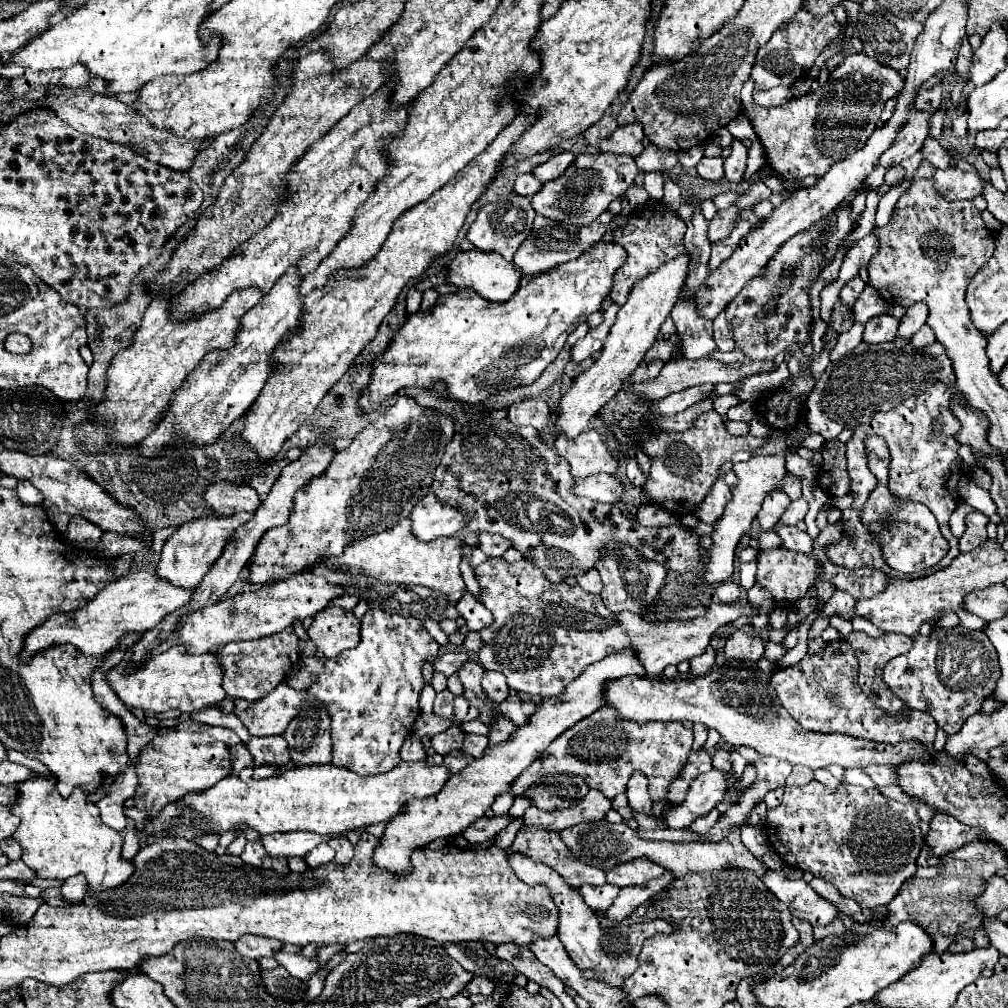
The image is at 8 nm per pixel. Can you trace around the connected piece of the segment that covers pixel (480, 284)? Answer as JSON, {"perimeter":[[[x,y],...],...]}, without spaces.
{"perimeter":[[[470,249],[466,253],[460,251],[456,255],[456,269],[450,269],[448,283],[456,285],[456,287],[470,287],[480,297],[484,297],[488,301],[504,303],[504,301],[508,301],[516,293],[516,289],[520,285],[520,277],[522,277],[522,273],[518,273],[518,267],[514,263],[506,261],[500,253]]]}

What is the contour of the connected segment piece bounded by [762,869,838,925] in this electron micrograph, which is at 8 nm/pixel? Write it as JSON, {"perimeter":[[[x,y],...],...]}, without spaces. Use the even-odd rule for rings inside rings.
{"perimeter":[[[766,869],[766,879],[762,881],[782,903],[788,905],[790,913],[798,919],[804,919],[812,925],[826,925],[838,915],[838,909],[824,901],[804,879],[792,881],[782,869]]]}

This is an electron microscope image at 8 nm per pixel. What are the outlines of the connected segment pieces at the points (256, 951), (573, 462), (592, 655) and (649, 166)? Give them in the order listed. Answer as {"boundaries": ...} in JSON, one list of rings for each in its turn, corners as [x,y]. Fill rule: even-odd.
{"boundaries":[[[[244,935],[234,945],[236,945],[238,953],[252,957],[252,959],[272,957],[276,951],[280,951],[284,947],[282,941],[274,941],[274,939],[266,939],[266,937],[258,937],[258,935]]],[[[586,431],[574,441],[558,437],[554,447],[558,455],[568,461],[574,477],[588,477],[600,471],[614,475],[618,469],[618,459],[610,453],[608,445],[596,431]]],[[[502,557],[488,559],[474,569],[474,575],[482,589],[482,603],[494,615],[494,623],[480,631],[484,639],[484,647],[478,651],[482,667],[504,673],[510,689],[536,697],[562,693],[582,669],[624,647],[636,651],[648,675],[658,675],[668,665],[702,655],[714,631],[720,627],[740,617],[758,615],[758,607],[750,601],[736,601],[710,603],[704,617],[688,621],[646,623],[640,615],[630,611],[608,611],[600,595],[586,593],[580,585],[554,585],[536,565],[530,565],[530,561],[506,563]]],[[[648,145],[638,157],[636,157],[636,165],[638,165],[638,169],[642,169],[642,171],[658,171],[658,169],[664,169],[664,165],[666,165],[666,155],[668,151],[666,149],[660,149],[660,147],[656,147],[656,145]]]]}

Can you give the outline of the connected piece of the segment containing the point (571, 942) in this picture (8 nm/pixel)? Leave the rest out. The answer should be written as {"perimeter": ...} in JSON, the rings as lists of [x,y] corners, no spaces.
{"perimeter":[[[520,853],[510,855],[510,865],[514,869],[514,873],[528,885],[538,885],[544,883],[548,885],[554,903],[560,911],[558,917],[558,939],[562,941],[566,953],[570,955],[570,959],[578,965],[578,969],[586,971],[592,969],[596,975],[596,981],[602,981],[610,987],[622,987],[622,981],[626,981],[626,977],[630,973],[634,973],[634,969],[638,969],[638,953],[642,949],[642,943],[656,935],[656,933],[672,933],[672,925],[668,921],[662,919],[654,919],[654,921],[644,921],[644,923],[634,923],[628,927],[610,927],[610,931],[600,927],[600,921],[596,917],[596,913],[584,903],[582,895],[574,889],[570,889],[570,885],[550,867],[546,867],[544,863],[536,863],[530,857],[524,857]]]}

